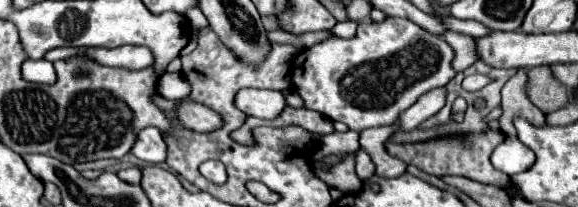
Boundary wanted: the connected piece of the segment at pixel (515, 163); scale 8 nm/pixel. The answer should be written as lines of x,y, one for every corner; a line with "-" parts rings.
505,138
491,154
491,164
505,174
519,174
535,162
535,154
517,138

